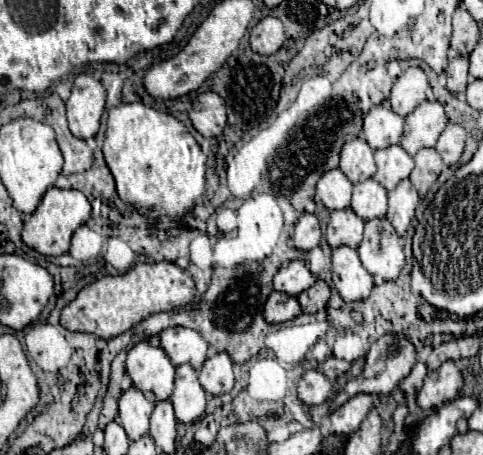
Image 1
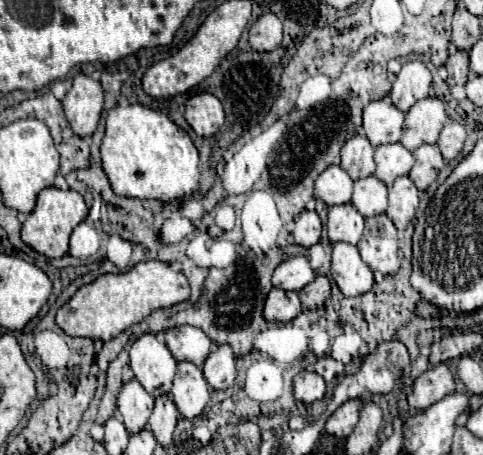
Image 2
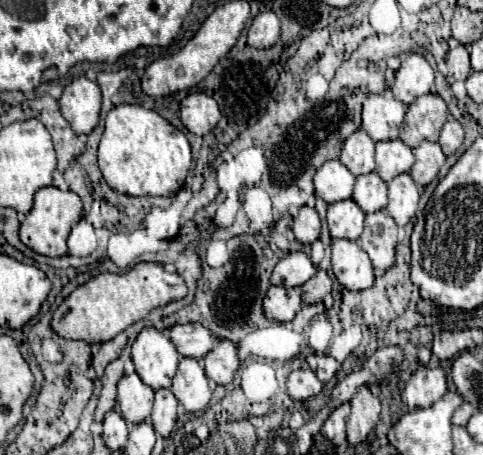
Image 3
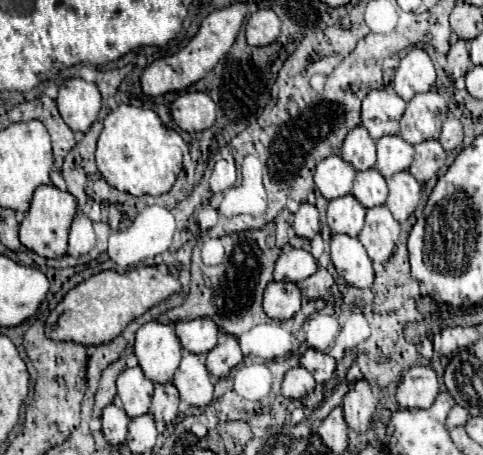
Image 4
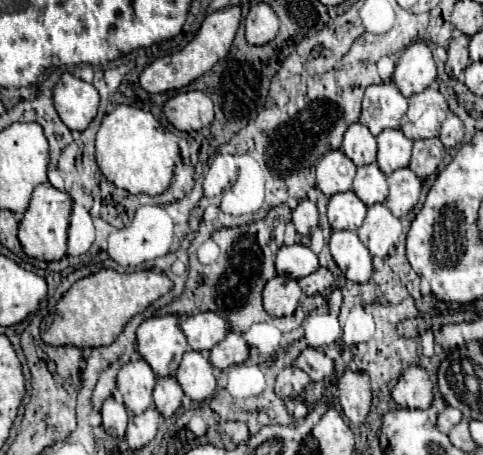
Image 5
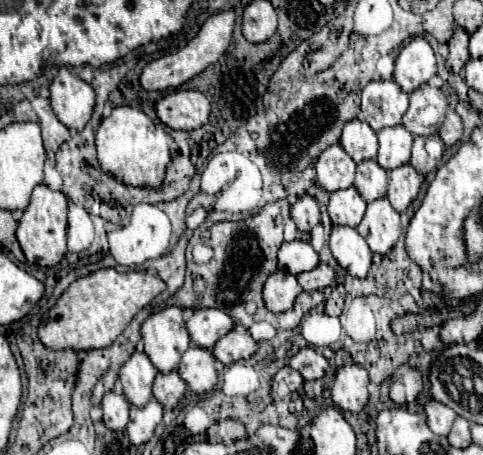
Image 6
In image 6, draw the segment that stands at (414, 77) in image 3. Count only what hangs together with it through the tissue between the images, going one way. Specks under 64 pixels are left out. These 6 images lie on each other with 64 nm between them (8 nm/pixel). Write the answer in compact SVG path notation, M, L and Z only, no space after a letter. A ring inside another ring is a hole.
M412 38L396 58L394 80L404 92L416 90L436 74L436 56L432 46L424 38Z

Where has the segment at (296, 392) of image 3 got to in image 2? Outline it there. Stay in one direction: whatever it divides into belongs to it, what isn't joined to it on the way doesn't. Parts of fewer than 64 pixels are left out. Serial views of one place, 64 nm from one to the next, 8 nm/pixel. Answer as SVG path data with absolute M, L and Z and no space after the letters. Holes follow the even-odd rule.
M302 370L298 376L294 376L292 384L294 384L294 398L304 404L312 404L324 398L326 384L314 370Z

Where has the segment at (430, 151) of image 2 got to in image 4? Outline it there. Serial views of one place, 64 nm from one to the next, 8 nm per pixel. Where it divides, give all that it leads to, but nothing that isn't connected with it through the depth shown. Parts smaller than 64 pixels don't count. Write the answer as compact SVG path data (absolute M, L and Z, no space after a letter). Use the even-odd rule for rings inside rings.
M424 140L424 142L416 144L414 150L416 150L416 154L414 154L414 162L410 166L410 174L418 182L426 182L444 164L446 152L444 152L444 148L440 146L438 140Z

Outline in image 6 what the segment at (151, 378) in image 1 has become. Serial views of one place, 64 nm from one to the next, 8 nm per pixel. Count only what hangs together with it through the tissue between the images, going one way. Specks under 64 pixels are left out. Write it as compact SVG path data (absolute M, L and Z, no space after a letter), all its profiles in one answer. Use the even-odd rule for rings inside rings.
M168 306L148 316L140 330L144 352L160 372L178 368L178 362L190 346L190 334L184 322L184 308Z

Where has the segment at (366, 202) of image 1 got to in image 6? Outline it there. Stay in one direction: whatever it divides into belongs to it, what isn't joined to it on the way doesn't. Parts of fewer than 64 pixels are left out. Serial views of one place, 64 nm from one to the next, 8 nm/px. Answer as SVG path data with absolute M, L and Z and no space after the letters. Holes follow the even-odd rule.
M362 160L356 166L354 188L366 202L372 202L386 196L386 186L388 186L386 178L388 178L386 170L376 160Z

